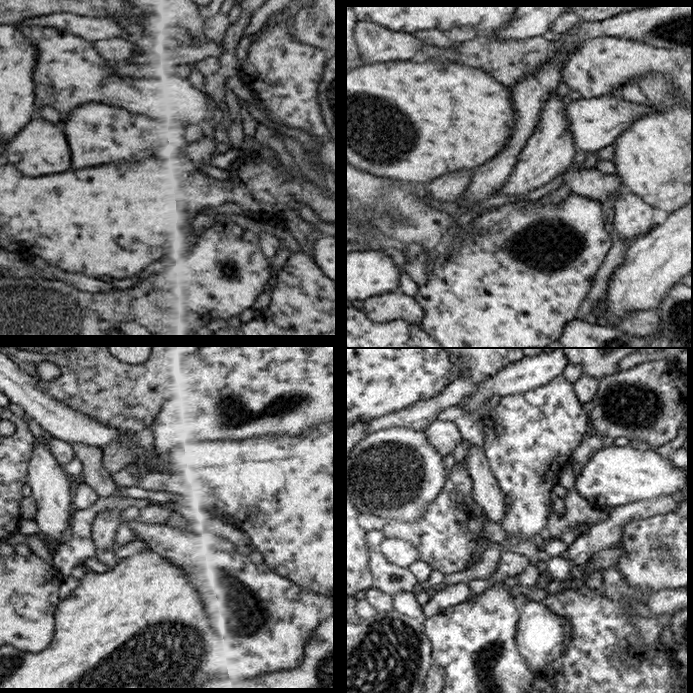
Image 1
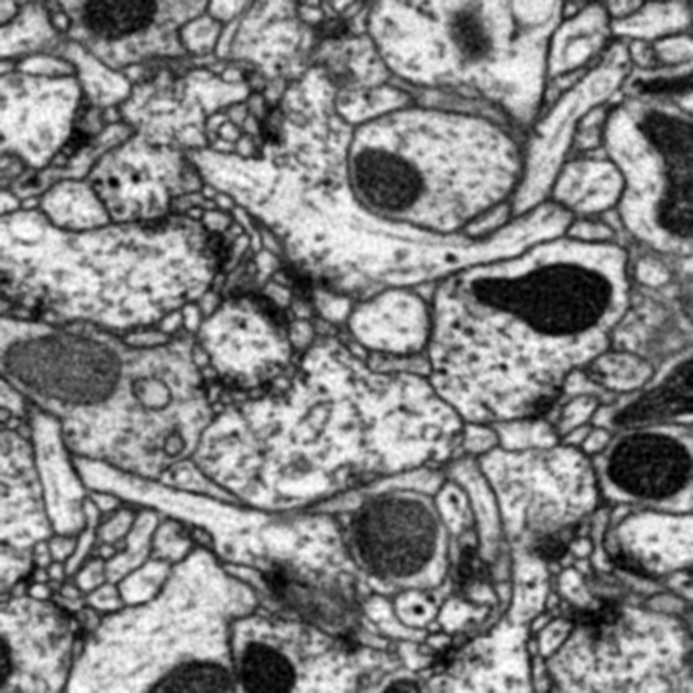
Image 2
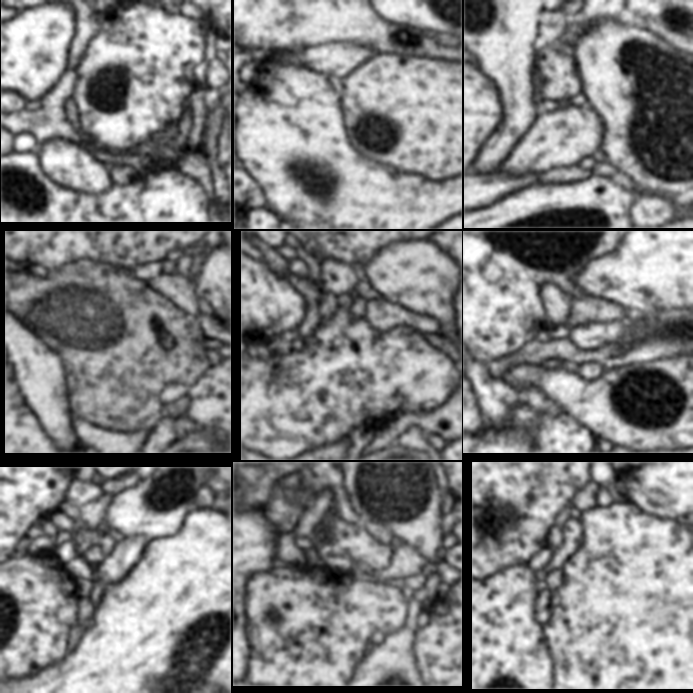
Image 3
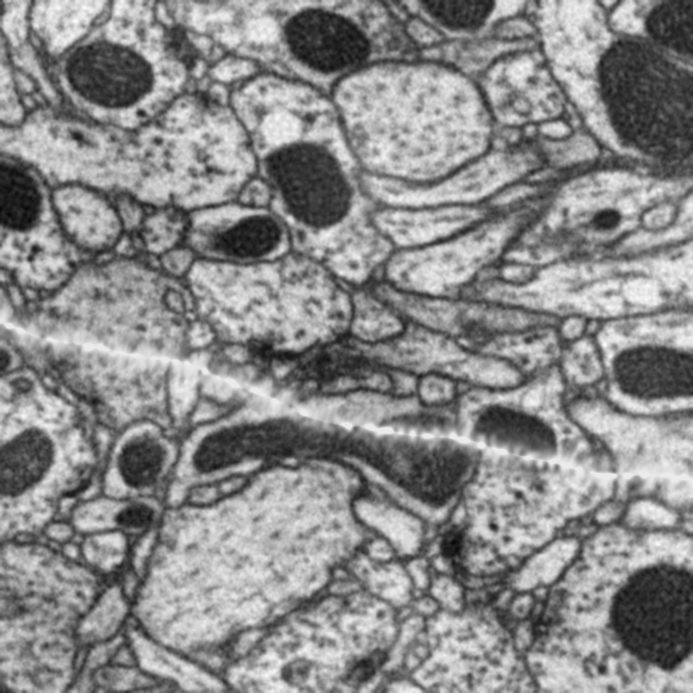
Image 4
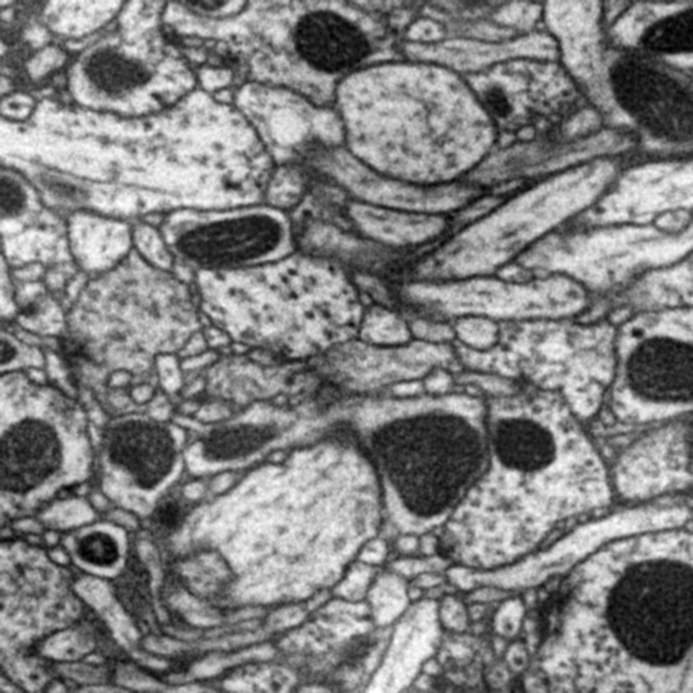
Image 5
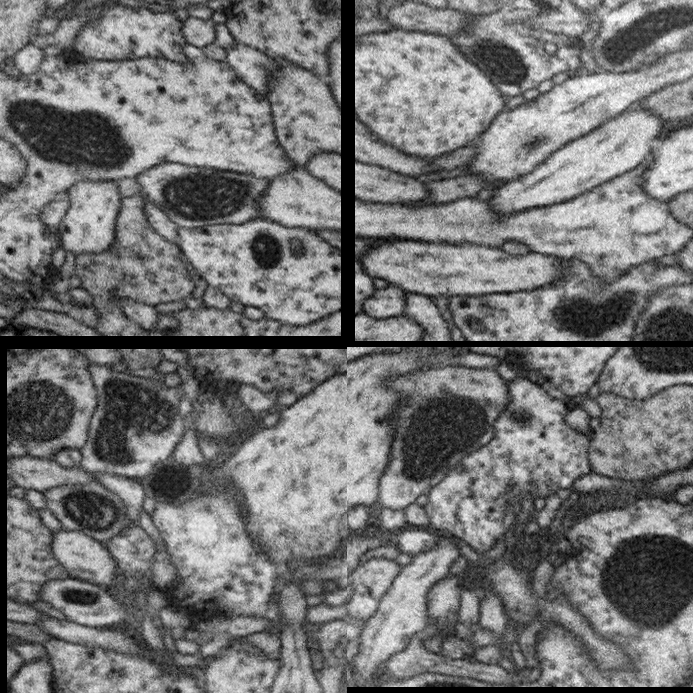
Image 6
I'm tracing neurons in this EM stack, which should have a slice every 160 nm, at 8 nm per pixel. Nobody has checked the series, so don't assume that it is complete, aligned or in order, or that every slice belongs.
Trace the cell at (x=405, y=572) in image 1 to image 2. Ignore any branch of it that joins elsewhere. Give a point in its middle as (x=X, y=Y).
(x=377, y=608)

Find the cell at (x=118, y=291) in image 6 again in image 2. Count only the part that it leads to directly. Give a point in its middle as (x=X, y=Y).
(x=85, y=377)

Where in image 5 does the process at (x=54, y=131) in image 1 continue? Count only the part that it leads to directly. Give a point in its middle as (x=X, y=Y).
(x=99, y=245)

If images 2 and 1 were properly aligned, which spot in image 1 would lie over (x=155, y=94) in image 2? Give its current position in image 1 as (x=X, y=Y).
(x=130, y=42)

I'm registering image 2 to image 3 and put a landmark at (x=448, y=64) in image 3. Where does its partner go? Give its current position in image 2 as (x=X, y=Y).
(x=459, y=119)

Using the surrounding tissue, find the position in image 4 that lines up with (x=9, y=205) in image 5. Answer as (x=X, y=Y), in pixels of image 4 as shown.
(x=4, y=204)

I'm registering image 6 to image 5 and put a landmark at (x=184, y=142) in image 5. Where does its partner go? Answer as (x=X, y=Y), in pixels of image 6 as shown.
(x=180, y=97)

